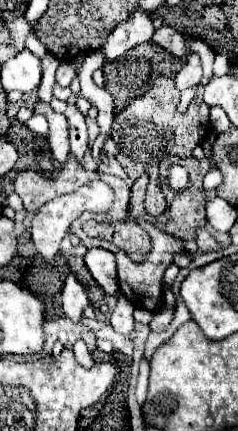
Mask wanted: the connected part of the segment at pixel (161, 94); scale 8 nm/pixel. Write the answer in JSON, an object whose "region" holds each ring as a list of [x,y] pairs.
{"region":[[[153,76],[153,84],[151,90],[147,90],[147,94],[143,96],[131,96],[131,100],[117,100],[117,108],[119,112],[115,114],[115,122],[113,122],[113,140],[119,144],[121,152],[117,156],[117,162],[123,166],[123,170],[127,172],[129,178],[139,178],[143,172],[155,176],[157,182],[157,174],[159,174],[159,160],[165,158],[167,154],[175,154],[179,158],[189,158],[191,150],[195,146],[199,146],[207,136],[209,136],[209,128],[211,128],[211,120],[209,120],[209,106],[203,102],[203,98],[195,98],[191,102],[191,106],[185,112],[177,110],[179,106],[179,90],[175,88],[175,80],[169,76]]]}

